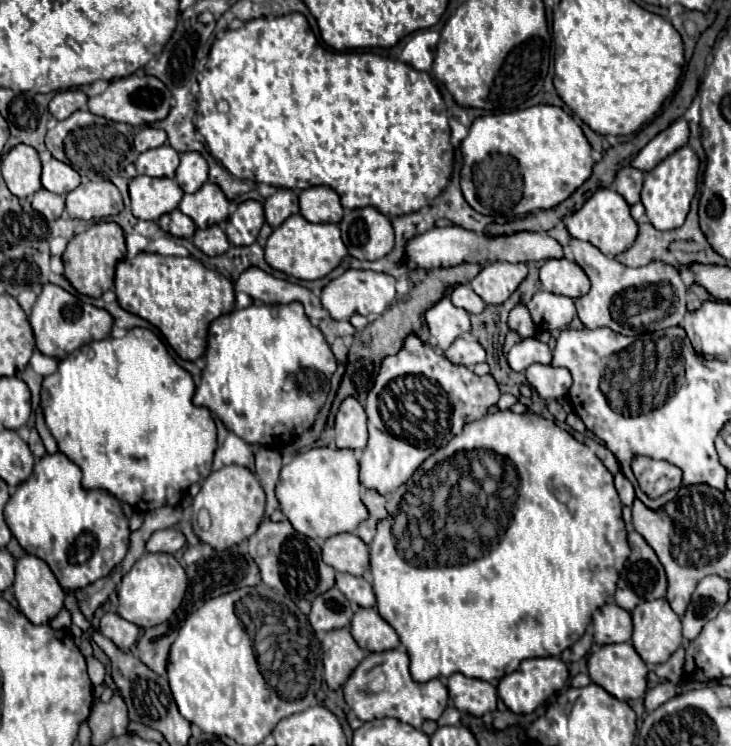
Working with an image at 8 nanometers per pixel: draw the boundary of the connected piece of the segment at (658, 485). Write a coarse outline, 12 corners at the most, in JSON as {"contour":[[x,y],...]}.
{"contour":[[634,458],[640,488],[658,498],[682,482],[680,468],[668,462]]}

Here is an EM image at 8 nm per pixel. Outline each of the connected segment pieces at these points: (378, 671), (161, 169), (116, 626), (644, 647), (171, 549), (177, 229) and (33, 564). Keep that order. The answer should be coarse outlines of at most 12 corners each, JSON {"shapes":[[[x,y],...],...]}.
{"shapes":[[[404,650],[370,652],[342,686],[360,720],[438,720],[438,678],[414,682]],[[170,144],[142,152],[138,174],[174,178],[180,154]],[[104,614],[100,632],[130,652],[140,628],[118,614]],[[664,598],[632,610],[632,644],[646,664],[666,662],[684,642]],[[176,528],[156,530],[146,550],[176,554],[186,538]],[[178,208],[168,214],[168,234],[192,238],[196,224]],[[38,556],[16,560],[14,596],[32,624],[48,624],[66,592]]]}

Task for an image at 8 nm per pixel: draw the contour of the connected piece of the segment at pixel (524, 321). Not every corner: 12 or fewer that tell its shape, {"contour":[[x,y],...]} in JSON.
{"contour":[[524,304],[510,310],[508,326],[522,338],[536,334]]}

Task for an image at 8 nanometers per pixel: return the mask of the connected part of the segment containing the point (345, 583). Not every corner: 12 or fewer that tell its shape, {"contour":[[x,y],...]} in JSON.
{"contour":[[336,572],[336,588],[354,604],[376,604],[372,584]]}

